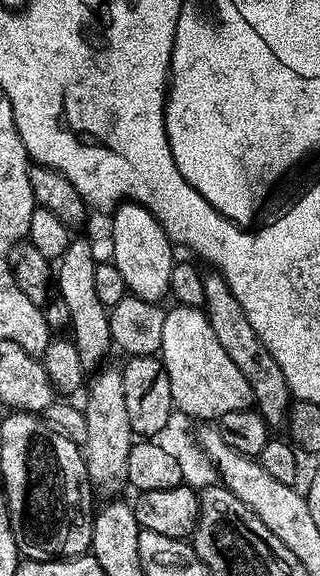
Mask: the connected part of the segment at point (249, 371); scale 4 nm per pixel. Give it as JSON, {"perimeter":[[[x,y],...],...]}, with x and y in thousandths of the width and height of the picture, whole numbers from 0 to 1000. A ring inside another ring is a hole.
{"perimeter":[[[669,469],[644,470],[631,483],[631,497],[641,505],[638,542],[647,547],[666,580],[700,602],[716,622],[738,630],[766,660],[778,663],[788,696],[800,714],[819,722],[844,745],[888,741],[897,731],[897,714],[909,703],[909,686],[900,677],[900,665],[878,648],[878,639],[863,623],[828,606],[825,595],[803,587],[800,575],[778,561],[766,538],[728,507],[716,502],[694,477]]]}

